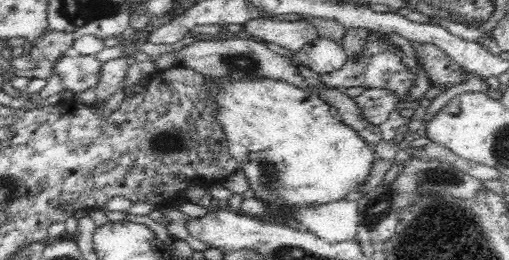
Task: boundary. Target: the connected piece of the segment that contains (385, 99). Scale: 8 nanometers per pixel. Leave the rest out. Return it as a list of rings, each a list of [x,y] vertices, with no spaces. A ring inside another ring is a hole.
[[[366,88],[355,100],[371,125],[382,125],[388,121],[390,113],[396,110],[396,94],[388,89]]]

